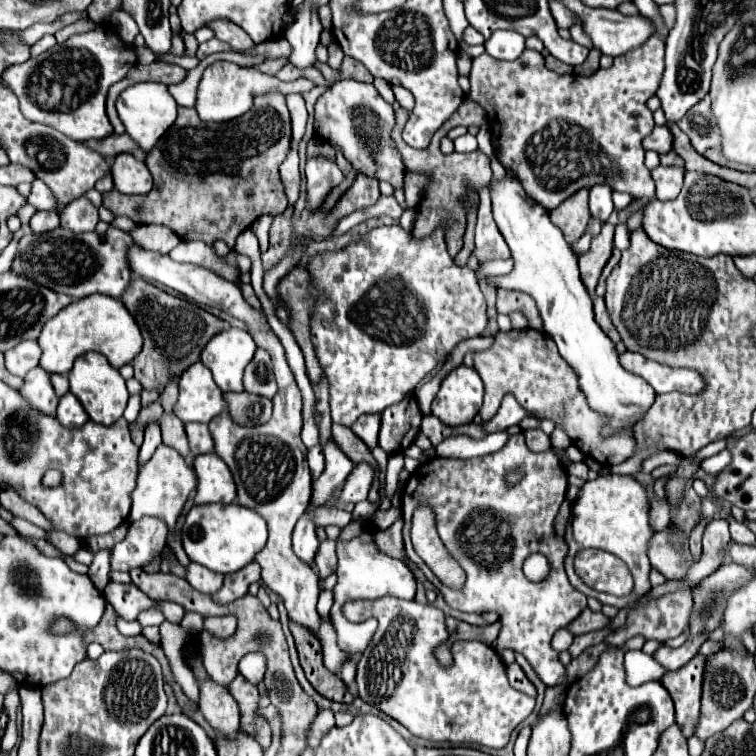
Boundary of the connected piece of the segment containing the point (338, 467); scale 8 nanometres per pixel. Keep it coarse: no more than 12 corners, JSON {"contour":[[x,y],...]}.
{"contour":[[332,440],[324,448],[326,468],[312,484],[312,504],[326,504],[354,464]]}

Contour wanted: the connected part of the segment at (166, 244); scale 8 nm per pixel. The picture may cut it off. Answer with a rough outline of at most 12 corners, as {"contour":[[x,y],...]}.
{"contour":[[136,226],[130,236],[144,250],[168,254],[180,238],[166,226]]}

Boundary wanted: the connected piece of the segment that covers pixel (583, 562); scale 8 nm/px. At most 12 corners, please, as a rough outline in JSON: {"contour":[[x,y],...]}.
{"contour":[[580,550],[574,568],[599,592],[630,596],[630,570],[614,554]]}

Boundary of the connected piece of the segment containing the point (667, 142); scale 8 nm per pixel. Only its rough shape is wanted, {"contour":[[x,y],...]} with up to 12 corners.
{"contour":[[654,126],[642,140],[644,150],[666,154],[672,150],[668,126]]}

